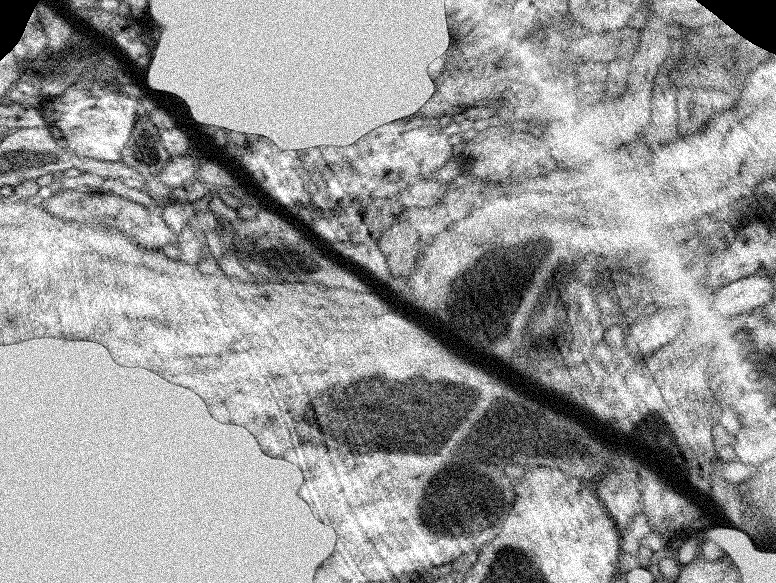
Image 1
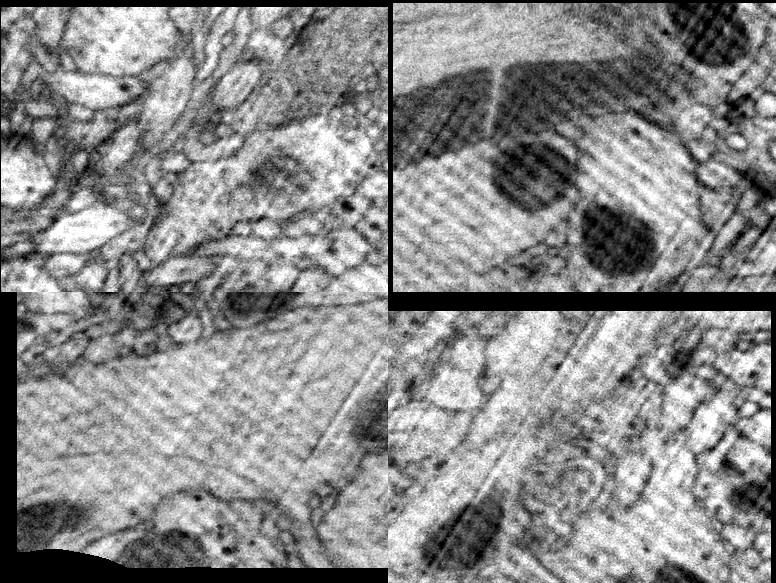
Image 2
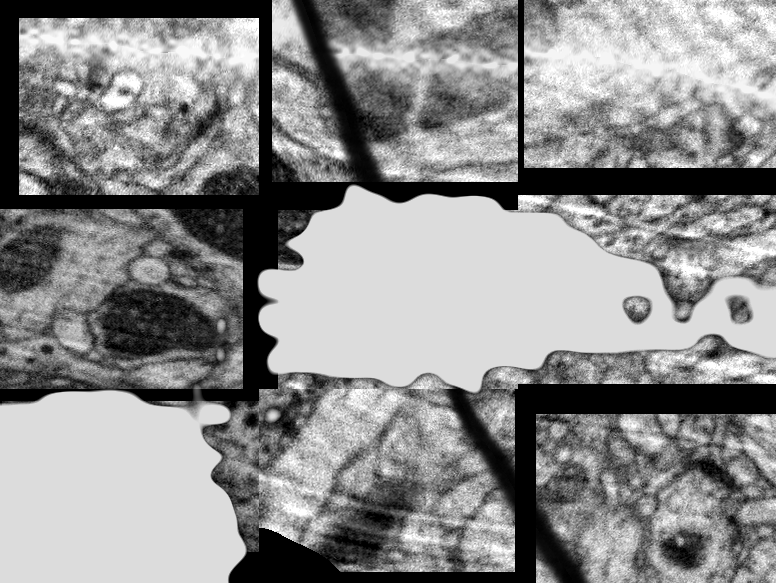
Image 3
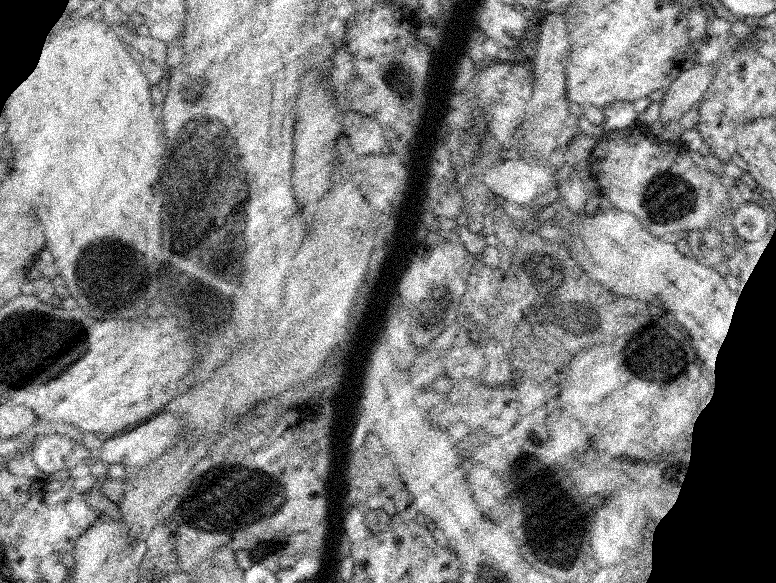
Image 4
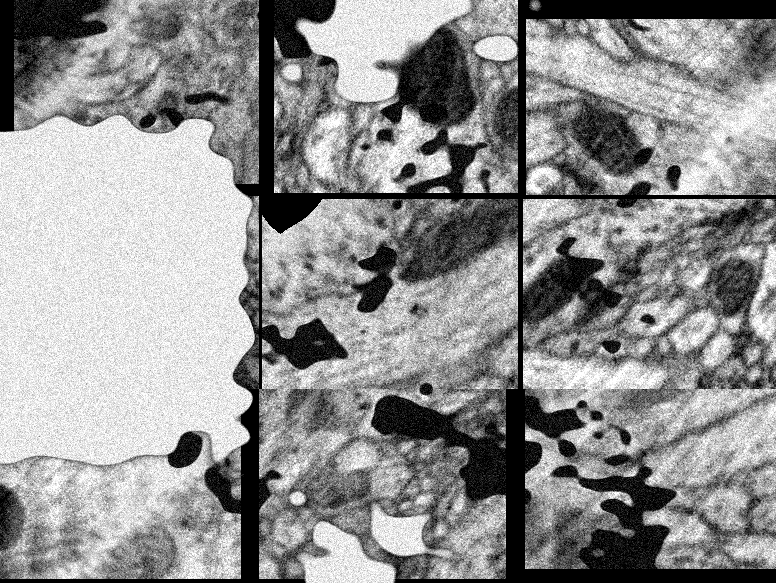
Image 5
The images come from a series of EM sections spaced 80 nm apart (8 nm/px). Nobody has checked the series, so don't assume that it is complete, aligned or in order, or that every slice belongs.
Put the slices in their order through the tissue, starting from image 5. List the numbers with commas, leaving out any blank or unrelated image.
5, 4, 3, 1, 2

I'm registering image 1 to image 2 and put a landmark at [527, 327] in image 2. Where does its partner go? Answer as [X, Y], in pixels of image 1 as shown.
[624, 103]

